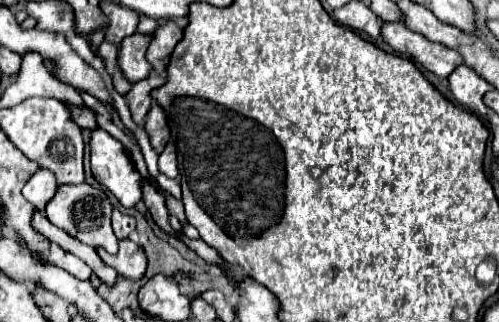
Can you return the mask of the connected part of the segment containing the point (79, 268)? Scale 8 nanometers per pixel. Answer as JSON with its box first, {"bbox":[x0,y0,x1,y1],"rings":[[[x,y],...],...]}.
{"bbox":[47,244,91,280],"rings":[[[51,244],[51,252],[49,252],[49,258],[47,258],[47,260],[49,260],[51,264],[67,270],[69,274],[73,274],[73,276],[79,278],[79,280],[89,280],[89,276],[91,276],[91,268],[89,268],[81,258],[73,256],[71,252],[63,250],[63,248],[57,246],[57,244]]]}

